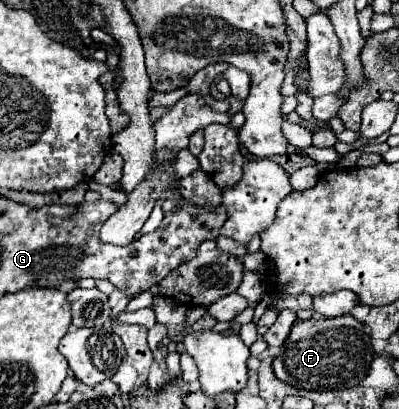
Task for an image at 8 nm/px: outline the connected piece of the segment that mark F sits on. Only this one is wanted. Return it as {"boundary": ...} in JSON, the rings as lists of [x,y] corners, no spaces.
{"boundary":[[[342,315],[334,319],[296,321],[288,341],[282,345],[282,353],[274,359],[272,367],[280,381],[298,389],[350,389],[364,381],[374,355],[376,353],[364,323],[356,321],[352,315]]]}

